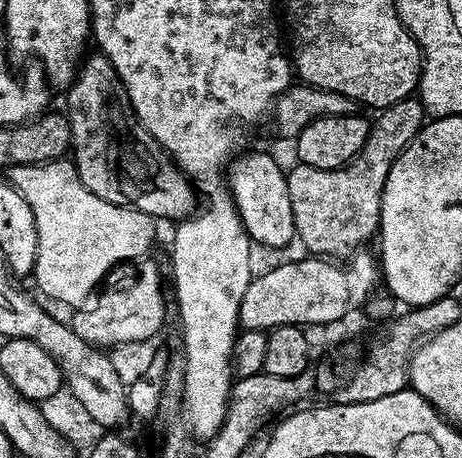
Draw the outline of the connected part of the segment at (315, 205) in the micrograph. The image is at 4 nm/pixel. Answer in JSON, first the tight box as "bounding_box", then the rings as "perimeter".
{"bounding_box":[287,95,425,259],"perimeter":[[[412,95],[392,101],[389,107],[378,110],[376,121],[370,122],[371,130],[365,139],[358,155],[340,169],[318,169],[312,165],[296,164],[296,169],[288,168],[287,186],[289,199],[293,207],[295,220],[295,236],[298,244],[303,244],[308,254],[324,259],[346,259],[353,253],[360,252],[370,237],[379,232],[379,216],[381,215],[381,195],[385,187],[385,179],[389,179],[389,171],[393,163],[409,147],[409,143],[425,124],[425,110],[418,96]]]}

